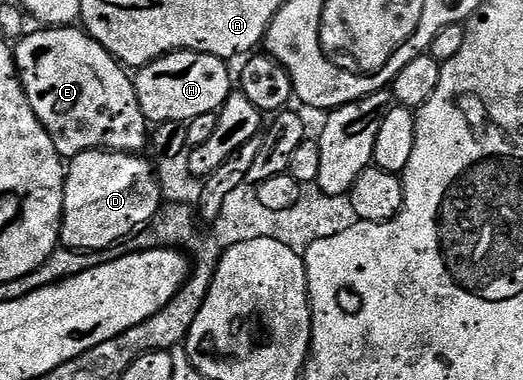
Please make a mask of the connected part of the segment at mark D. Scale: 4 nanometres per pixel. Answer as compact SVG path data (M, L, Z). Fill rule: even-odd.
M98 150L68 161L63 194L60 243L82 252L100 252L120 245L152 220L163 203L154 165L132 152Z

